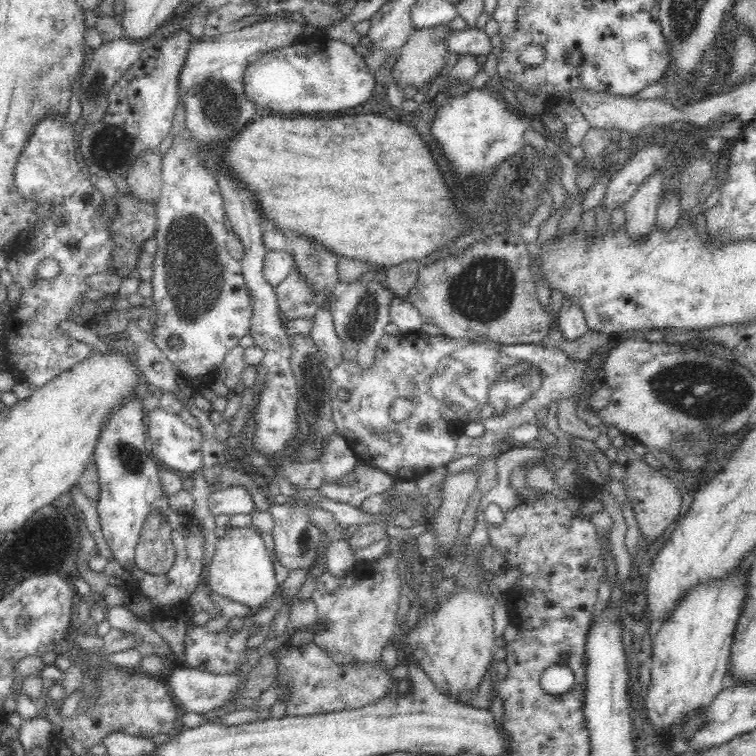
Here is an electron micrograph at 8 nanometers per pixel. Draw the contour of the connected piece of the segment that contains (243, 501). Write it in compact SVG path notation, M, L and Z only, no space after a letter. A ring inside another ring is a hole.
M239 485L229 486L226 489L211 492L208 497L210 512L214 516L228 514L230 516L239 513L251 515L254 512L254 501L250 489Z

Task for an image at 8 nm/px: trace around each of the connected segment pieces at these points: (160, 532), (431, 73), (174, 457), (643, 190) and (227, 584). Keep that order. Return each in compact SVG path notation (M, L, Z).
M152 510L150 515L146 516L135 548L137 567L154 575L170 572L176 554L171 538L171 526L165 515L157 510Z
M440 24L432 28L415 29L406 39L406 42L397 52L397 61L395 62L391 74L392 79L397 82L399 88L406 86L418 86L431 82L442 68L445 66L445 60L450 50L447 49L446 39L451 33L447 24Z
M157 407L153 411L147 412L147 437L152 443L150 455L163 468L177 471L183 477L196 476L202 471L202 433L199 429L190 427L186 420L179 418L178 414L172 411L165 411Z
M660 170L654 171L632 195L625 206L625 229L632 240L641 241L655 226L657 208L659 205L660 191L663 174Z
M230 527L217 540L207 579L209 589L216 594L246 606L258 608L274 595L279 585L270 554L256 527Z

